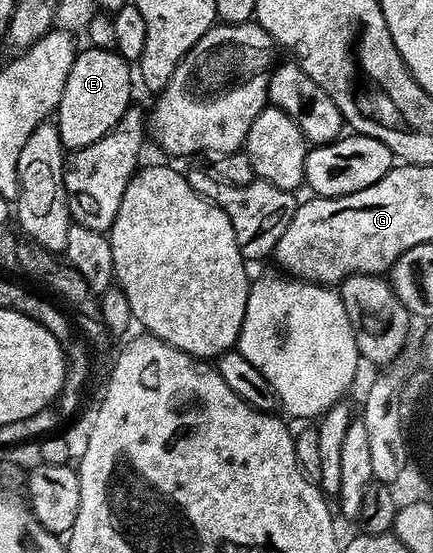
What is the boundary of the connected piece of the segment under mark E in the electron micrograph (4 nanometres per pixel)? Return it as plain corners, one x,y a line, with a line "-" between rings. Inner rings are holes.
81,49
76,55
70,76
66,76
60,108
54,115
56,127
60,129
60,139
68,152
94,144
94,140
115,130
118,120
122,120
134,102
134,70
130,63
115,50
87,49

